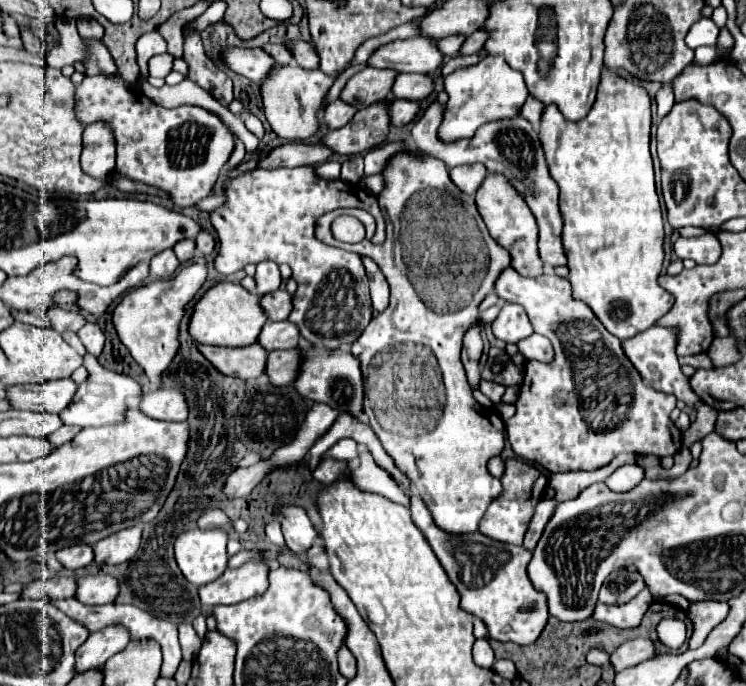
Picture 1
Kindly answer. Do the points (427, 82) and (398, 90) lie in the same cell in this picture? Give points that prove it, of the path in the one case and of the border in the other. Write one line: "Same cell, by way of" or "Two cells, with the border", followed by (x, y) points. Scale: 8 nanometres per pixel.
Same cell, by way of (412, 81)

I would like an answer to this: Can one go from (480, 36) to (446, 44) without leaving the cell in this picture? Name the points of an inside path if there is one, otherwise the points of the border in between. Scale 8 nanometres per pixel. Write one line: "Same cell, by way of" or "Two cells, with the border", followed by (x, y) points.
Two cells, with the border (460, 55), (460, 50), (462, 49), (462, 46), (465, 44), (465, 41), (468, 39), (468, 36)

